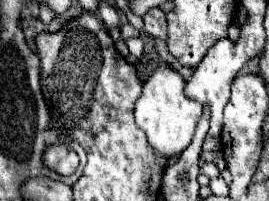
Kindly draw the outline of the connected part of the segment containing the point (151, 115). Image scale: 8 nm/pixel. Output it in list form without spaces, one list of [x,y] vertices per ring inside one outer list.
[[[158,63],[142,87],[142,95],[136,101],[134,115],[138,127],[146,133],[150,147],[162,157],[170,159],[180,155],[190,145],[196,123],[202,115],[202,105],[198,101],[192,101],[184,93],[184,77],[180,73],[172,71],[166,63]]]

